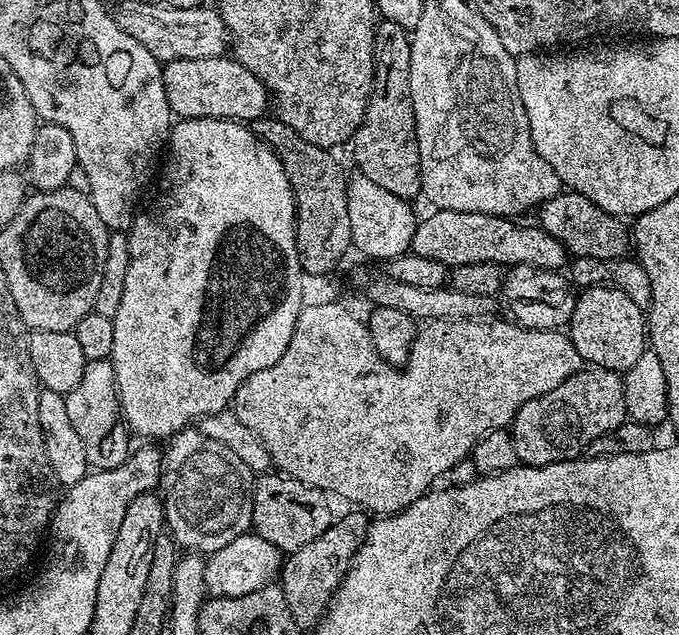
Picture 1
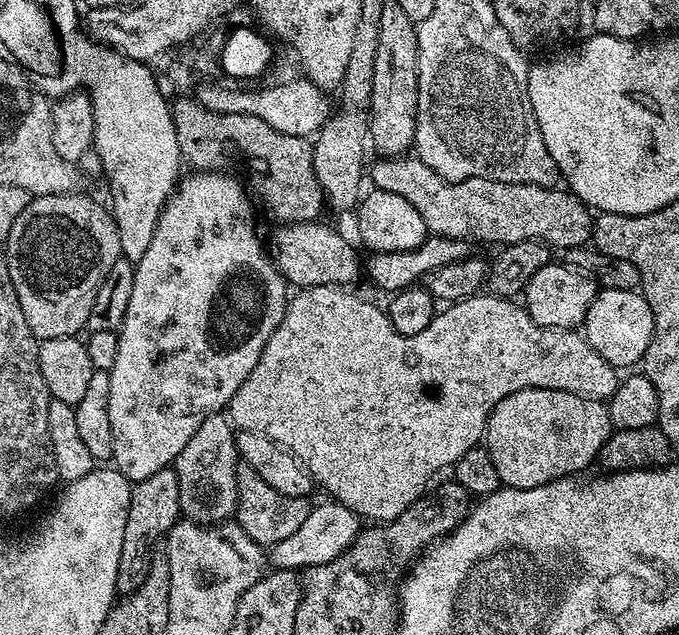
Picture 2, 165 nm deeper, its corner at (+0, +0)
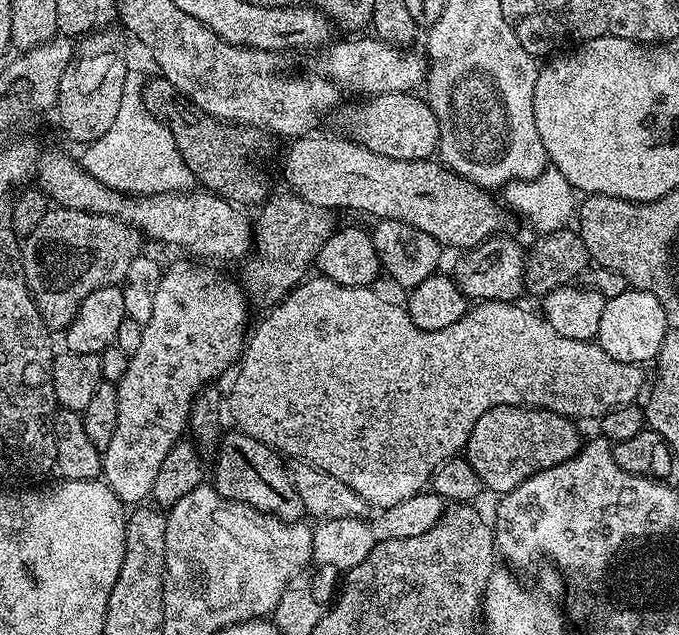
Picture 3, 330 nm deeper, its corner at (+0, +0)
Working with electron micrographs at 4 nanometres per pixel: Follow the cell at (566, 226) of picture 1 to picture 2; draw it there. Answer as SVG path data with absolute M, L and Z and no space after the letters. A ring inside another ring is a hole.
M412 154L390 156L377 161L370 168L373 185L390 194L398 194L398 198L406 198L406 202L410 202L410 206L422 214L422 222L426 222L433 236L469 242L481 240L484 244L495 246L538 240L553 249L580 248L591 241L593 213L587 204L583 204L571 192L559 192L559 187L503 184L490 178L466 178L449 182Z

